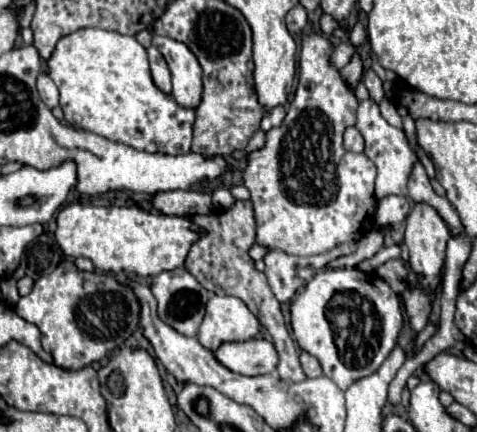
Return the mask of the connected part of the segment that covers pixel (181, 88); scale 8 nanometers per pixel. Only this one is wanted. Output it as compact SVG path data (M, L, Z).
M153 35L153 45L163 53L171 69L171 77L173 77L171 95L179 105L195 109L201 101L201 91L203 91L203 83L201 83L203 69L197 57L185 43L171 37Z

